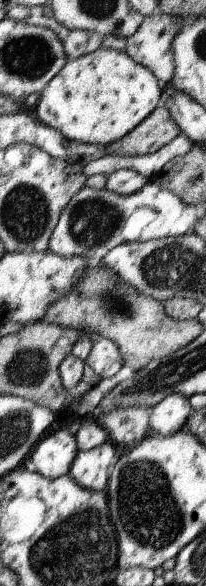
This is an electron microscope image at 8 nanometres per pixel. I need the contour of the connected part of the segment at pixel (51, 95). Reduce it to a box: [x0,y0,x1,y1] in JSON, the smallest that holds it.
[35,47,160,146]

